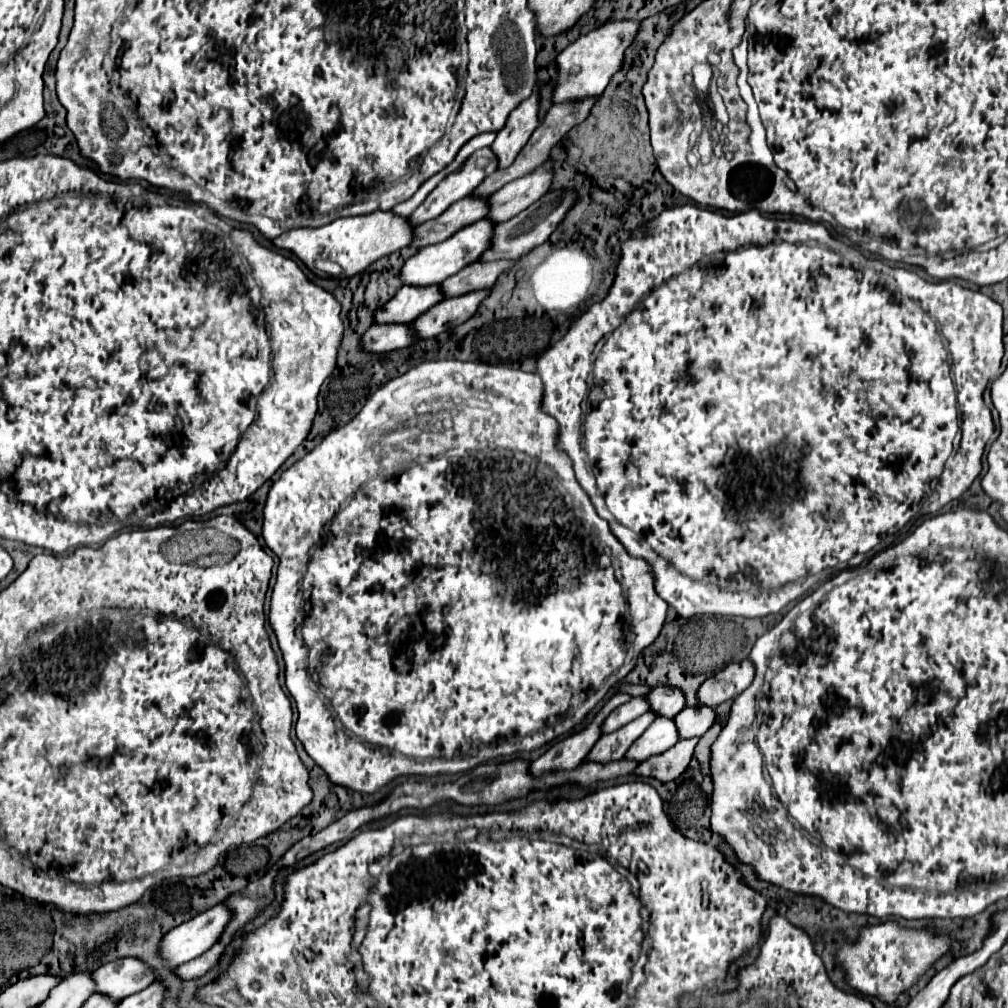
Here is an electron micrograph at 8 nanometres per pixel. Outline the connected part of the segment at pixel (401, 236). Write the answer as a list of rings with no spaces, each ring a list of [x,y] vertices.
[[[372,212],[368,216],[354,216],[354,218],[340,218],[334,220],[326,226],[320,228],[298,228],[298,230],[288,230],[274,238],[276,248],[290,250],[296,254],[312,272],[314,272],[314,260],[316,258],[326,258],[334,260],[342,266],[340,278],[350,278],[366,270],[372,262],[378,258],[392,254],[404,246],[410,244],[410,224],[406,218],[398,218],[392,212]]]

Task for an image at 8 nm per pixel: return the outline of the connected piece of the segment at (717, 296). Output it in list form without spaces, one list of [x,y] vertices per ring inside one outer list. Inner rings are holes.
[[[686,204],[662,212],[656,218],[654,228],[648,224],[646,228],[634,232],[634,236],[622,246],[622,260],[616,268],[616,280],[610,294],[602,302],[590,306],[588,312],[580,316],[574,326],[570,326],[566,336],[542,358],[538,358],[538,376],[544,382],[544,410],[560,424],[560,448],[572,458],[576,480],[588,492],[596,512],[608,520],[622,546],[632,556],[640,556],[652,564],[656,592],[668,602],[668,606],[684,618],[698,614],[762,618],[780,612],[790,602],[802,598],[812,586],[826,582],[826,574],[830,572],[824,570],[846,570],[858,566],[858,554],[872,558],[876,552],[908,534],[912,524],[926,516],[926,510],[928,514],[934,514],[970,488],[982,470],[980,460],[988,440],[994,434],[994,420],[982,394],[988,382],[998,376],[1002,356],[1002,306],[982,292],[962,288],[956,282],[926,282],[909,269],[864,258],[859,249],[832,236],[822,224],[796,217],[783,220],[764,218],[758,210],[724,216],[720,212]]]

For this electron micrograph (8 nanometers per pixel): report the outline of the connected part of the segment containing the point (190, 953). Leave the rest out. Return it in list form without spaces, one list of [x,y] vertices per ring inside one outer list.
[[[226,902],[194,916],[168,932],[160,944],[160,956],[170,966],[180,966],[210,950],[228,926],[232,912]]]

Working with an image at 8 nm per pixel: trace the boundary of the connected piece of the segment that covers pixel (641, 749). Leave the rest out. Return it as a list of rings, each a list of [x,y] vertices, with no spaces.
[[[656,718],[646,728],[646,732],[628,748],[628,752],[624,754],[624,758],[636,760],[636,762],[644,762],[650,756],[666,752],[678,740],[680,738],[678,738],[676,726],[674,726],[674,722],[670,718]]]

